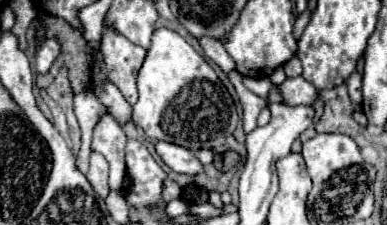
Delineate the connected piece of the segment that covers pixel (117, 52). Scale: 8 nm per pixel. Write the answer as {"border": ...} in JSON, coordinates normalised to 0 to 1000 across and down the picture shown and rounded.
{"border":[[[284,129],[264,147],[264,236],[279,307],[279,351],[315,404],[320,440],[346,467],[357,449],[351,333],[377,253],[377,218],[341,200],[326,164]]]}

